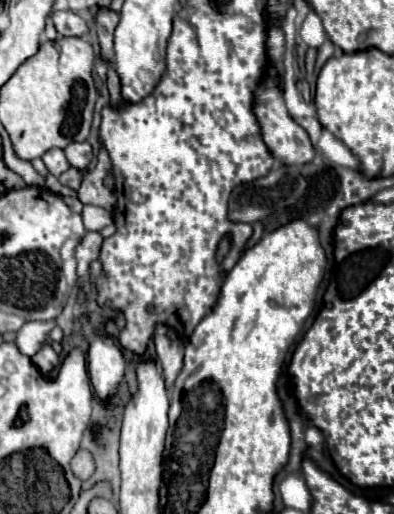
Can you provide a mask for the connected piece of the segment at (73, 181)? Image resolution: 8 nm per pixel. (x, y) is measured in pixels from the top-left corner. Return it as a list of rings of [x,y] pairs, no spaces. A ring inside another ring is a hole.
[[[69,168],[67,172],[63,172],[63,174],[59,176],[59,182],[61,182],[63,186],[69,186],[69,188],[77,190],[79,184],[81,184],[81,172],[75,170],[75,168]]]

